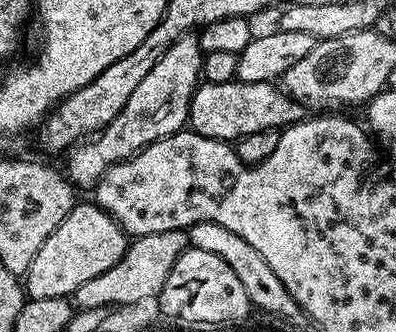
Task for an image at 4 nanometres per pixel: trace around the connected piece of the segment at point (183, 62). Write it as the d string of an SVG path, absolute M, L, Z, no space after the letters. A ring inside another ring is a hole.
M194 33L180 37L180 41L171 45L168 53L164 53L164 57L152 65L152 73L148 73L148 77L136 85L132 97L128 97L128 105L120 109L116 121L99 131L96 138L91 137L79 143L65 156L64 174L75 188L93 189L112 165L139 155L148 145L174 135L187 126L190 102L202 79L203 54L198 36Z

